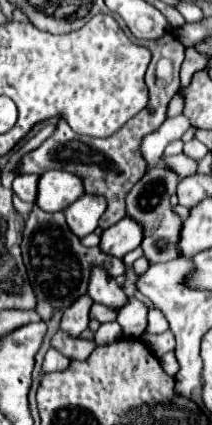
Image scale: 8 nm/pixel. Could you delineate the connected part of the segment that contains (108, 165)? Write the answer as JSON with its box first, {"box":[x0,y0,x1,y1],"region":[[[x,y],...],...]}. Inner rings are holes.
{"box":[17,31,185,229],"region":[[[169,31],[165,33],[161,39],[153,41],[153,61],[145,73],[145,83],[149,87],[149,103],[147,107],[135,115],[135,119],[129,119],[115,135],[107,137],[107,139],[97,139],[97,137],[83,137],[77,135],[75,131],[71,131],[71,127],[65,121],[59,121],[59,127],[55,131],[55,135],[51,139],[47,139],[39,149],[27,153],[17,169],[17,173],[35,173],[35,175],[43,175],[49,169],[63,169],[63,171],[71,171],[77,173],[83,179],[85,191],[93,193],[93,195],[103,195],[107,197],[107,211],[103,213],[99,227],[107,229],[111,225],[115,225],[117,221],[121,221],[127,215],[127,207],[125,207],[125,197],[131,191],[131,187],[145,175],[147,171],[147,161],[143,159],[141,151],[139,151],[139,143],[145,135],[153,133],[155,129],[159,129],[163,125],[163,121],[167,119],[167,105],[171,101],[171,97],[175,95],[177,87],[179,87],[179,77],[177,77],[177,69],[181,67],[185,57],[185,47],[183,43],[179,43],[175,39],[175,35]],[[159,59],[171,59],[175,65],[175,77],[169,85],[165,87],[157,87],[155,85],[155,65]]]}

